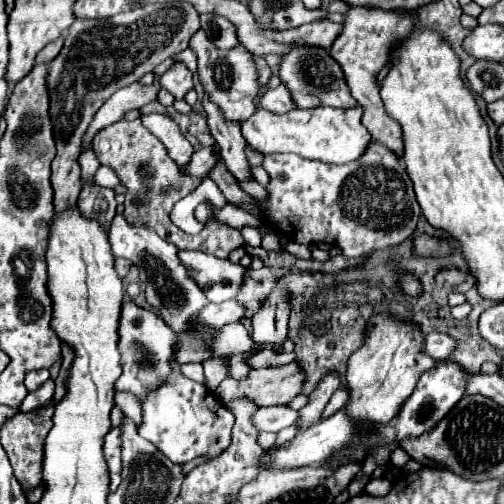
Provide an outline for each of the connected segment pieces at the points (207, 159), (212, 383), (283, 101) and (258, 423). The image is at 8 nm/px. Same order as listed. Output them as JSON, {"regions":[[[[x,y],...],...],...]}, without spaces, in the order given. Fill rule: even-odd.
{"regions":[[[[202,148],[202,150],[198,150],[198,152],[192,154],[190,164],[184,166],[184,168],[180,168],[180,172],[186,174],[186,176],[204,178],[204,176],[208,176],[208,172],[214,168],[216,160],[218,160],[218,158],[214,156],[212,148]]],[[[230,356],[206,360],[204,362],[204,386],[214,392],[218,388],[218,384],[224,378],[228,378],[228,368],[230,368]]],[[[280,84],[278,88],[272,88],[268,90],[262,98],[260,98],[260,108],[264,110],[270,110],[270,112],[278,112],[278,114],[284,114],[284,112],[290,112],[296,108],[286,84]]],[[[270,406],[270,408],[258,408],[252,414],[252,422],[258,430],[264,432],[280,432],[282,428],[288,428],[296,420],[296,412],[288,406]]]]}

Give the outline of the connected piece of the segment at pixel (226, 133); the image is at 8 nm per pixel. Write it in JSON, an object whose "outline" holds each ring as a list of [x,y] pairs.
{"outline":[[[202,96],[202,106],[208,118],[208,128],[210,134],[214,136],[216,144],[220,146],[220,154],[222,160],[226,162],[228,170],[234,174],[236,180],[246,180],[250,178],[250,166],[248,166],[248,158],[244,154],[244,138],[240,134],[240,124],[226,120],[222,116],[222,110],[218,108],[218,104],[214,104],[210,100],[210,96]]]}

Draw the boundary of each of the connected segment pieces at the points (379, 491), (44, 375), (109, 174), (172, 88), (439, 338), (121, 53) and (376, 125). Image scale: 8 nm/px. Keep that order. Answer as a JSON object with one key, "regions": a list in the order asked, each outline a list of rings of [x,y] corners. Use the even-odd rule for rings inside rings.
{"regions":[[[[370,478],[364,484],[362,492],[372,494],[372,496],[386,496],[390,492],[390,488],[392,488],[392,482],[388,478]]],[[[48,370],[28,372],[28,374],[26,374],[26,388],[28,388],[28,390],[36,390],[36,388],[40,388],[48,378],[50,378],[50,372],[48,372]]],[[[100,166],[94,180],[96,180],[100,186],[108,186],[108,188],[116,188],[116,186],[120,184],[116,172],[114,172],[110,166]]],[[[174,60],[174,64],[160,76],[160,84],[168,92],[172,92],[176,100],[182,100],[184,94],[194,86],[192,72],[180,60]]],[[[434,332],[434,334],[428,334],[424,338],[424,350],[436,358],[436,360],[446,360],[452,356],[452,352],[456,350],[458,342],[454,336],[450,334],[440,334],[440,332]]],[[[176,2],[168,4],[148,4],[138,6],[126,14],[118,14],[106,20],[74,20],[74,24],[64,34],[64,48],[60,54],[48,64],[48,88],[50,88],[50,116],[54,124],[54,140],[58,154],[52,160],[52,188],[54,188],[54,210],[70,208],[78,202],[80,194],[80,164],[78,156],[82,152],[82,138],[86,134],[86,128],[90,126],[94,114],[98,108],[118,90],[124,86],[130,86],[132,82],[138,82],[144,74],[148,74],[154,66],[164,62],[166,58],[176,56],[178,52],[188,48],[188,40],[198,32],[200,18],[194,6],[182,4],[176,6]]],[[[350,6],[348,12],[344,14],[344,28],[330,46],[330,56],[340,64],[346,84],[356,98],[356,102],[364,108],[362,114],[362,124],[368,128],[372,138],[398,156],[402,156],[402,130],[396,120],[392,120],[382,104],[382,98],[378,94],[378,84],[376,84],[376,74],[388,64],[390,60],[390,50],[398,42],[398,38],[408,36],[414,30],[414,20],[416,16],[410,12],[388,12],[388,10],[376,10],[368,6]]]]}

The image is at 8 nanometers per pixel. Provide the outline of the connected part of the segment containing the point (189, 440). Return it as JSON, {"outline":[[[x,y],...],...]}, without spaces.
{"outline":[[[172,364],[170,384],[152,390],[142,402],[142,424],[138,426],[138,434],[150,440],[172,462],[186,464],[204,454],[210,458],[220,456],[232,440],[232,426],[232,412],[200,382],[186,378],[178,364]]]}

